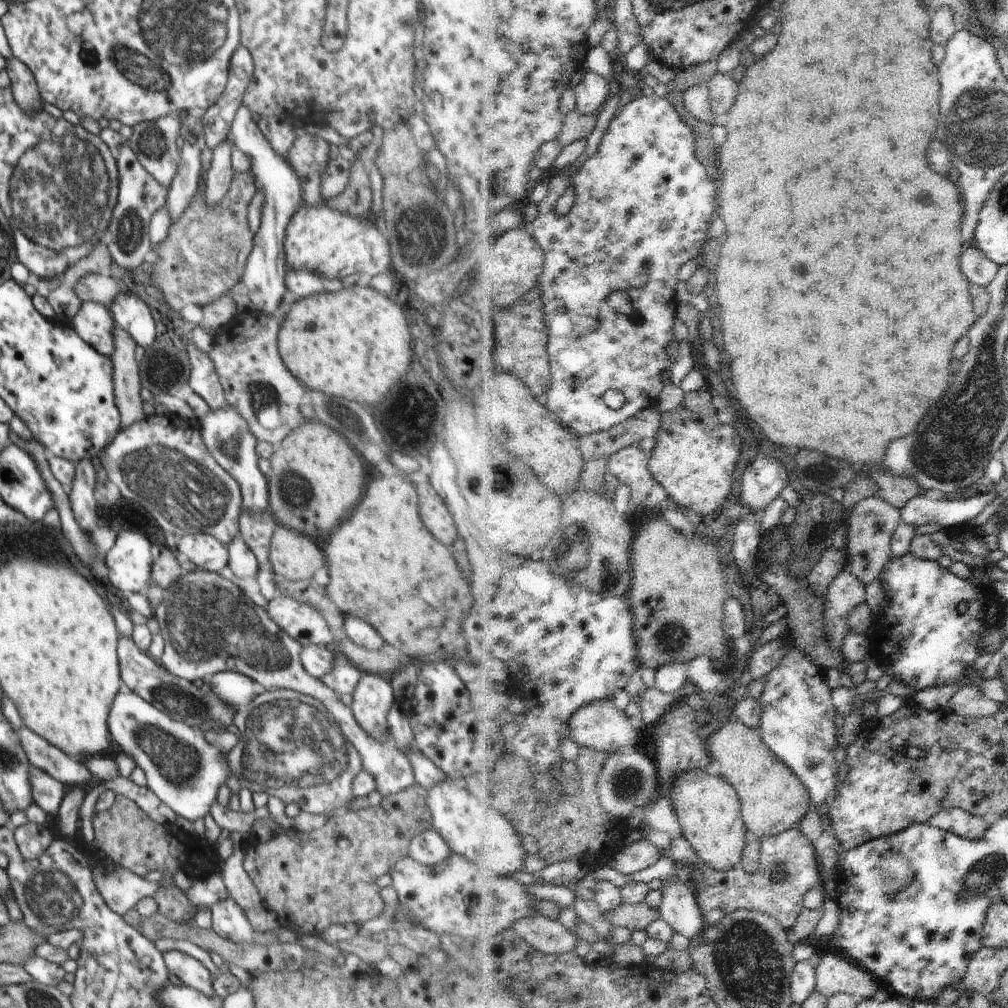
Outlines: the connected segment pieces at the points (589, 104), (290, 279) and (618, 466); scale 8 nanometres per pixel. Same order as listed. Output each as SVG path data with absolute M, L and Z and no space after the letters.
M585 71L580 84L575 87L577 97L576 108L586 114L599 114L606 102L610 99L609 79L597 72Z
M287 267L285 272L287 292L294 292L301 298L344 290L340 279L322 278L310 270L292 270L292 268L288 270Z
M639 445L628 446L612 456L609 470L632 490L632 503L645 506L659 480L652 474L651 457Z

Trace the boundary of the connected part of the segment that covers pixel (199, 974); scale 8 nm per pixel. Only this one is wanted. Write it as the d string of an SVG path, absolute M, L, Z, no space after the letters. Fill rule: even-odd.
M179 950L163 952L164 962L169 972L174 973L185 983L204 996L215 994L210 981L210 971L196 958Z

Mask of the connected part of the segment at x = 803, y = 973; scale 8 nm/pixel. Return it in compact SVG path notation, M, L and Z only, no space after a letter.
M814 954L810 960L799 961L793 977L793 1001L803 1005L817 991L818 968L823 956Z

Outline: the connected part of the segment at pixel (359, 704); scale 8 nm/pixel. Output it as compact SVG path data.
M363 673L352 693L352 714L358 726L380 744L391 743L388 732L388 710L397 699L389 679Z

